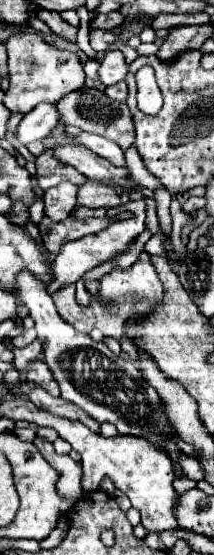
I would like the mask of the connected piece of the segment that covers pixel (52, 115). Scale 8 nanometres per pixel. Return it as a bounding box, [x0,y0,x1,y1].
[17,103,59,145]

